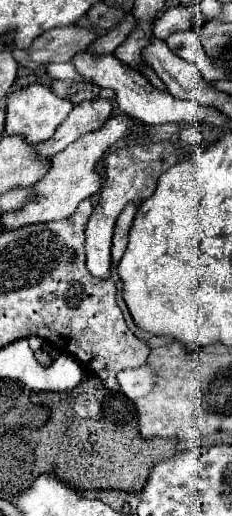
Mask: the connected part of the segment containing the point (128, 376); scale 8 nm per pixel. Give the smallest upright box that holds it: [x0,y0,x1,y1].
[116,367,154,401]

